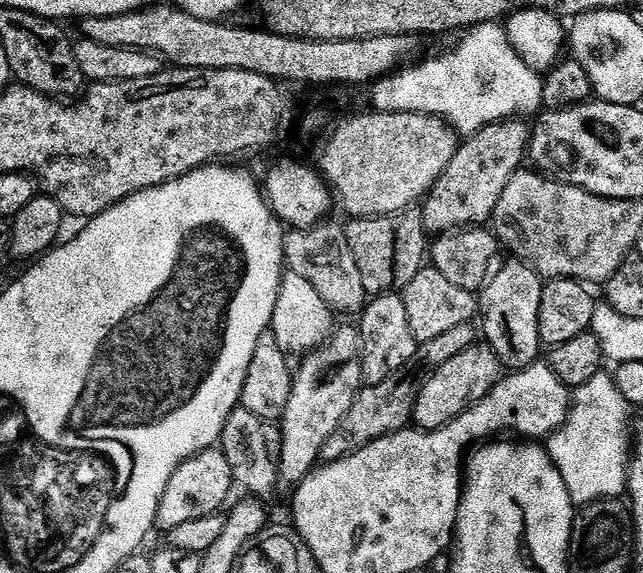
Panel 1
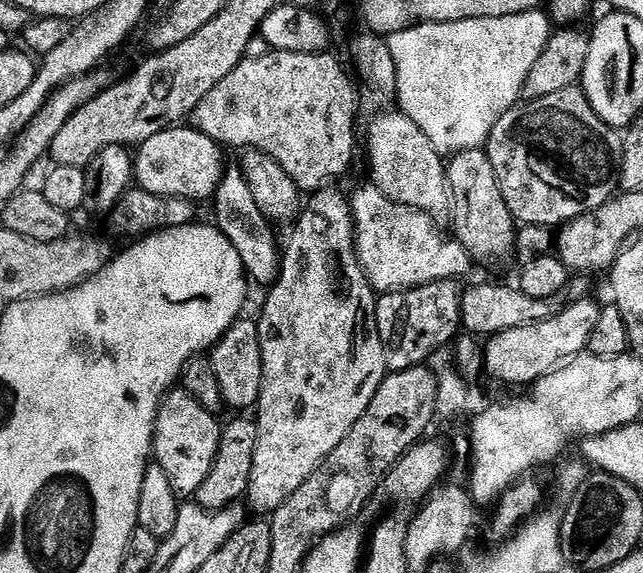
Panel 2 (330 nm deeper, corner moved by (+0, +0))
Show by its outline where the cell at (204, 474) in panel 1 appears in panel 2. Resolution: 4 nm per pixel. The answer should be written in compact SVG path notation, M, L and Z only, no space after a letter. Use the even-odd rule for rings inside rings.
M183 390L169 391L160 402L160 410L156 414L156 431L152 433L154 463L162 466L177 497L195 497L202 482L206 482L220 445L222 424L216 419L213 413L207 412L189 392Z

